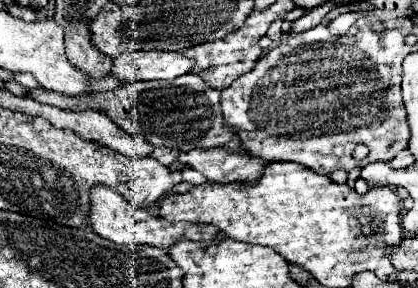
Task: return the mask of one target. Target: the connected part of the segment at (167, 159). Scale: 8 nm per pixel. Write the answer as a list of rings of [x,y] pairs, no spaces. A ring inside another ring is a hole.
[[[155,147],[155,153],[153,153],[151,157],[157,159],[159,163],[163,163],[163,165],[169,167],[169,165],[173,165],[173,163],[177,161],[177,155],[179,155],[177,149],[165,149],[165,147],[159,149],[159,147]]]

